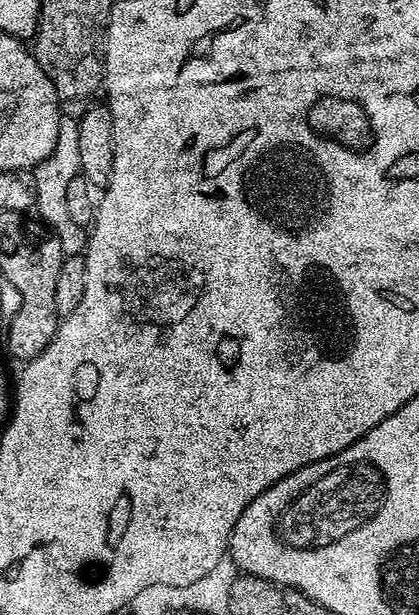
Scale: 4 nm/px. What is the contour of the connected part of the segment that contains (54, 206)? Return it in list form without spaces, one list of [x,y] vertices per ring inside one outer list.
[[[64,115],[57,126],[57,144],[53,146],[53,154],[49,154],[43,160],[38,161],[33,168],[35,185],[37,186],[35,208],[38,219],[42,220],[55,233],[57,242],[61,242],[64,257],[86,253],[89,235],[87,228],[77,226],[77,222],[73,222],[73,218],[69,218],[69,210],[65,203],[65,193],[69,182],[73,182],[73,178],[80,175],[81,145],[77,139],[78,129],[78,119]]]

